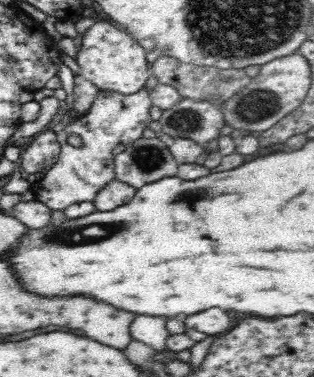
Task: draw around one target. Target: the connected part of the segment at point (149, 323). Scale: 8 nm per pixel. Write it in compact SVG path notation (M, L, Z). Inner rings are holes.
M138 315L132 325L130 325L130 333L132 339L142 341L155 349L155 351L166 351L166 338L170 335L164 327L168 319L166 317L152 317L150 315Z

